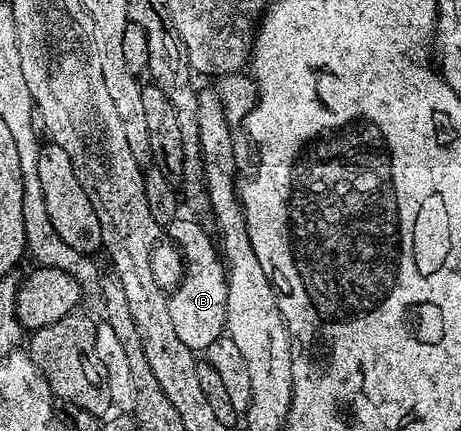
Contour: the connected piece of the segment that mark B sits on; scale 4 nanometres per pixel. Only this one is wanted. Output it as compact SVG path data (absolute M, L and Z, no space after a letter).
M175 217L173 221L166 225L169 237L178 245L182 259L186 265L184 277L178 289L169 296L169 316L172 325L175 326L175 332L180 341L184 342L190 351L195 353L205 352L205 349L225 332L227 315L227 283L226 272L223 260L211 237L205 229L192 219L182 219Z

